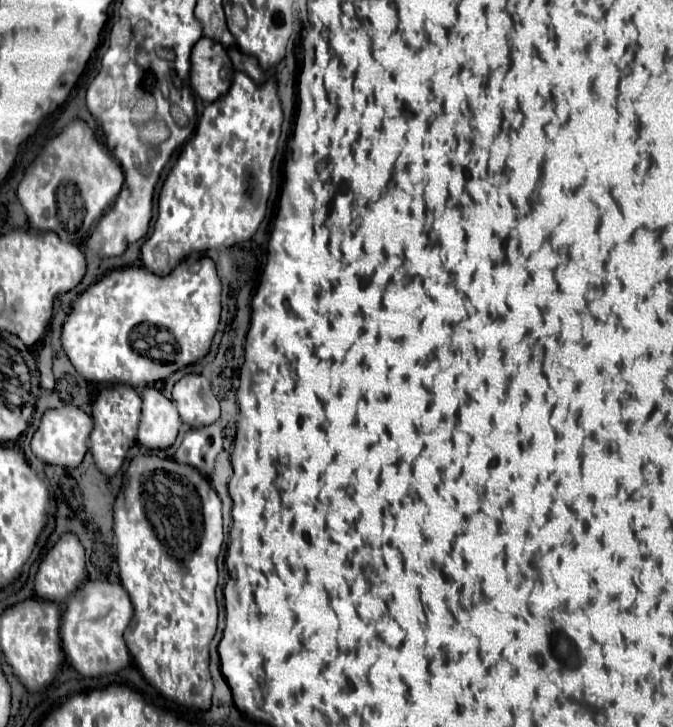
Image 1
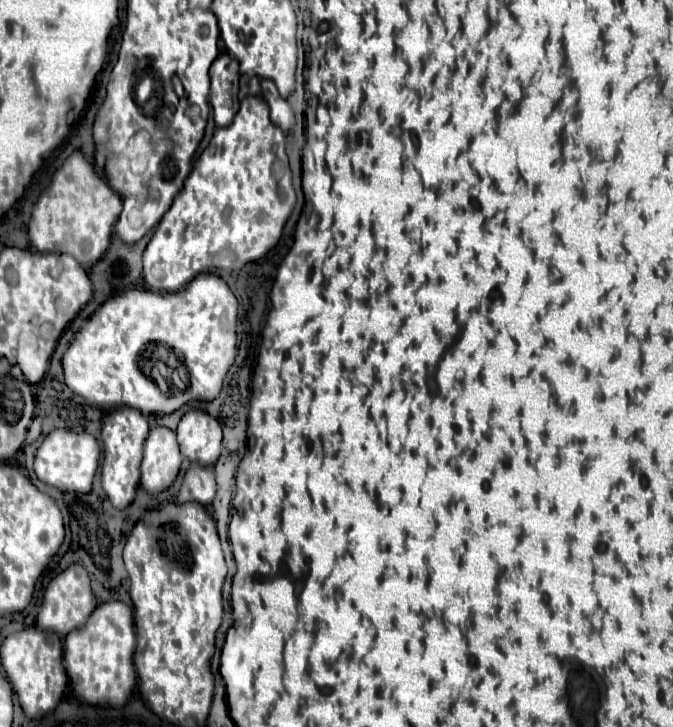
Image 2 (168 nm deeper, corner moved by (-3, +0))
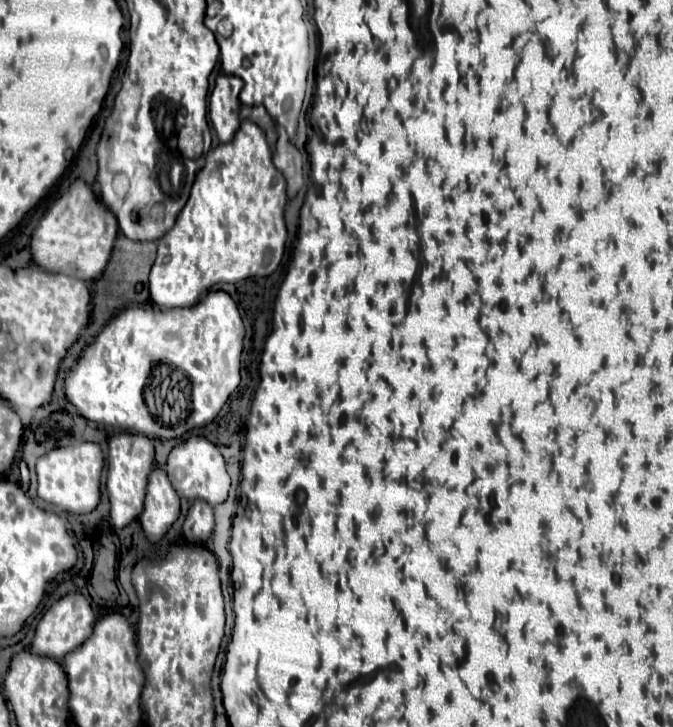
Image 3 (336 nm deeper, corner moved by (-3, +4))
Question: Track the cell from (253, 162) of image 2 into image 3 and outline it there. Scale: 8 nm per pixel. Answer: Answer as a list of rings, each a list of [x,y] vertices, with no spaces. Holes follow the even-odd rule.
[[[242,121],[234,139],[222,143],[206,155],[206,165],[196,173],[190,197],[174,227],[158,241],[158,253],[150,271],[150,299],[158,307],[190,307],[216,283],[236,283],[248,277],[270,275],[284,253],[286,243],[286,177],[276,169],[264,131],[250,121]]]

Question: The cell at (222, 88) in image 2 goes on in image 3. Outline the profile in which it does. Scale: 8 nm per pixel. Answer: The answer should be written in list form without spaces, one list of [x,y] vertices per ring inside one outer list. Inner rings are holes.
[[[220,73],[216,79],[216,85],[210,93],[208,115],[218,133],[218,139],[222,143],[232,139],[232,135],[236,133],[236,127],[240,125],[240,119],[238,119],[240,89],[242,89],[240,77]]]

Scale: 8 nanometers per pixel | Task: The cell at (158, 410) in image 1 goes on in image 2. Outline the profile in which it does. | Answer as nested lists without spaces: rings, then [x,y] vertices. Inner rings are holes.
[[[152,427],[144,445],[140,485],[150,495],[164,493],[176,481],[180,463],[182,459],[176,443],[176,433],[164,427]]]

